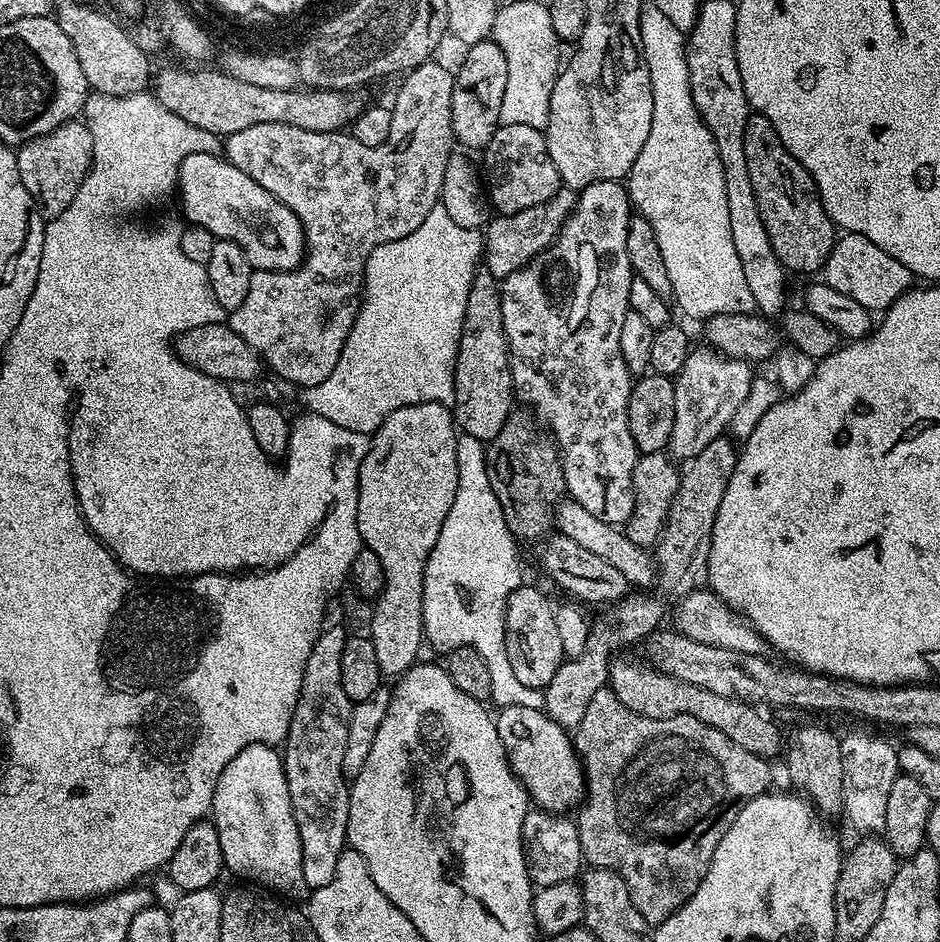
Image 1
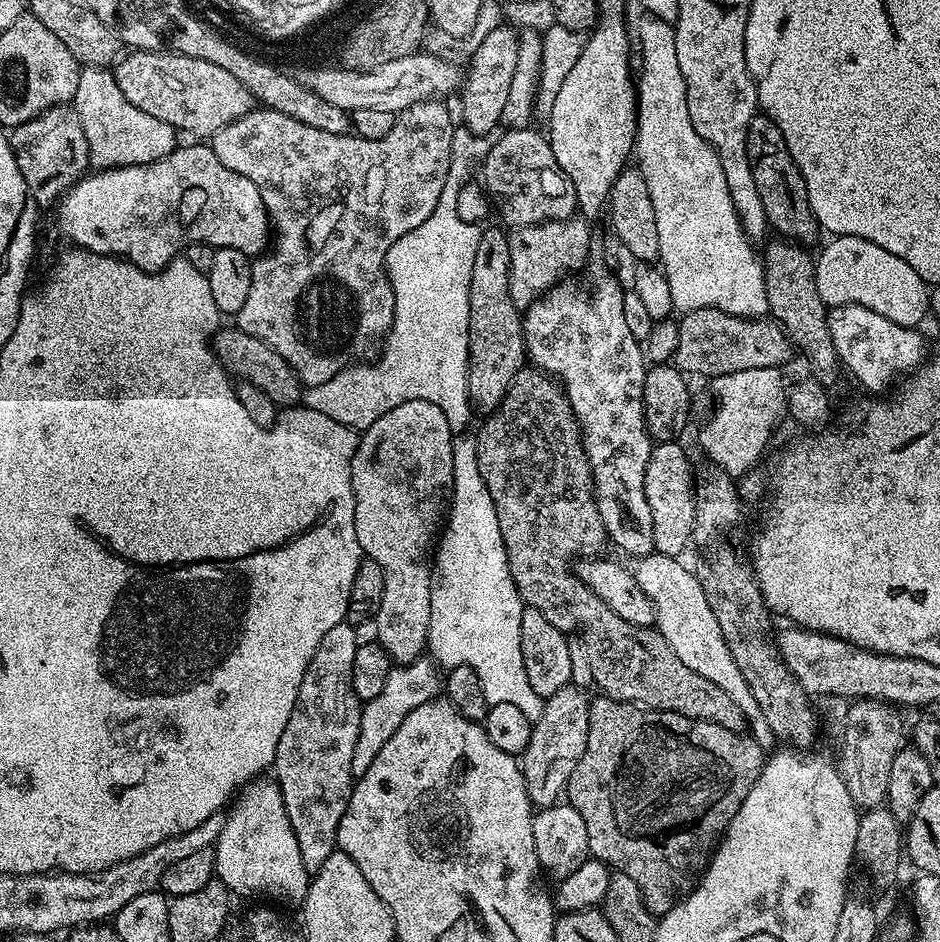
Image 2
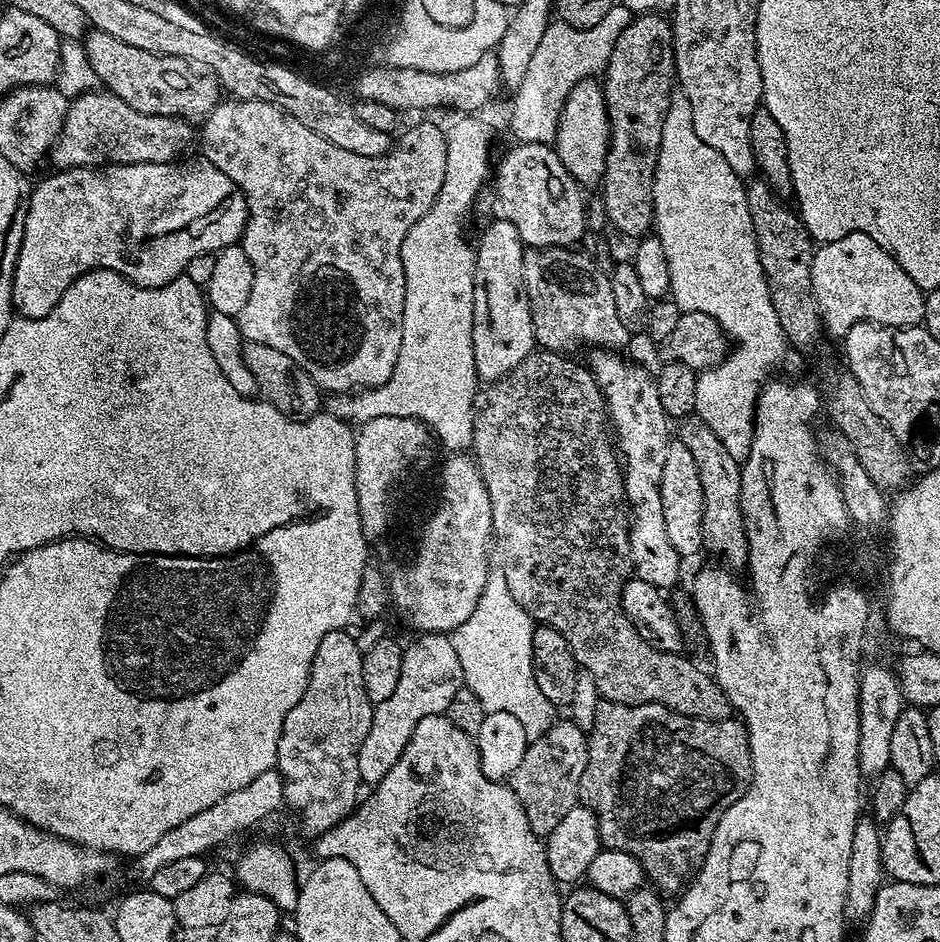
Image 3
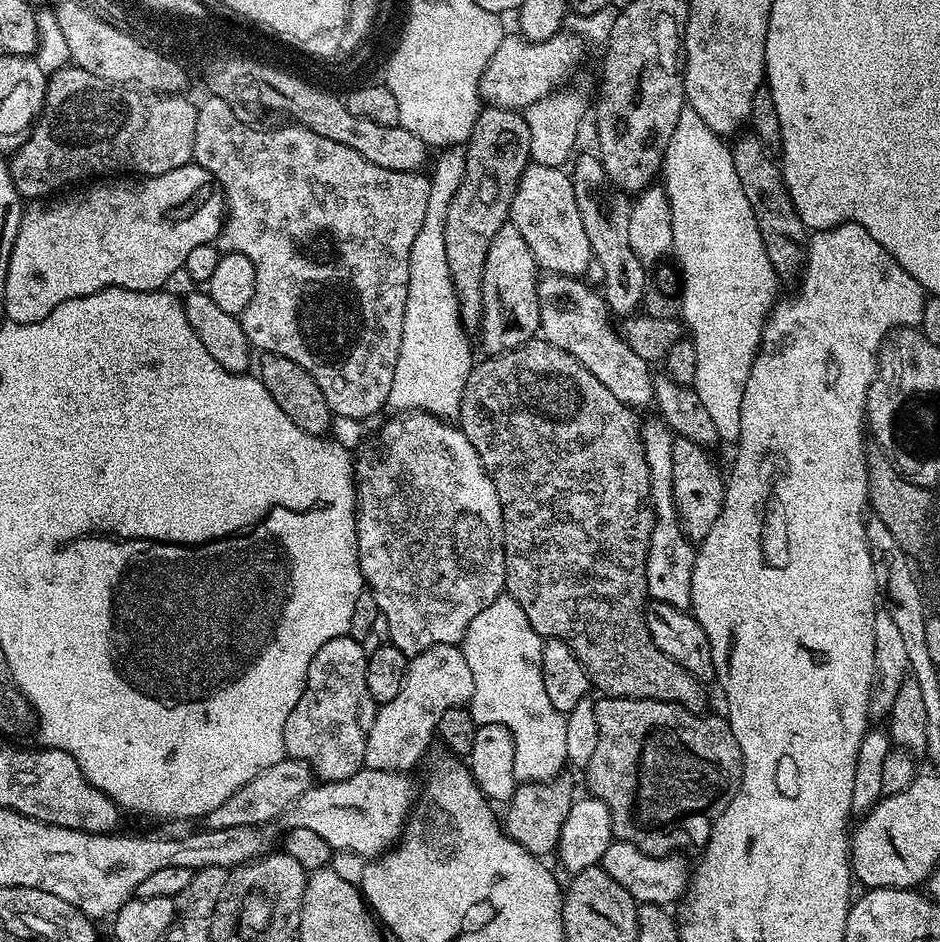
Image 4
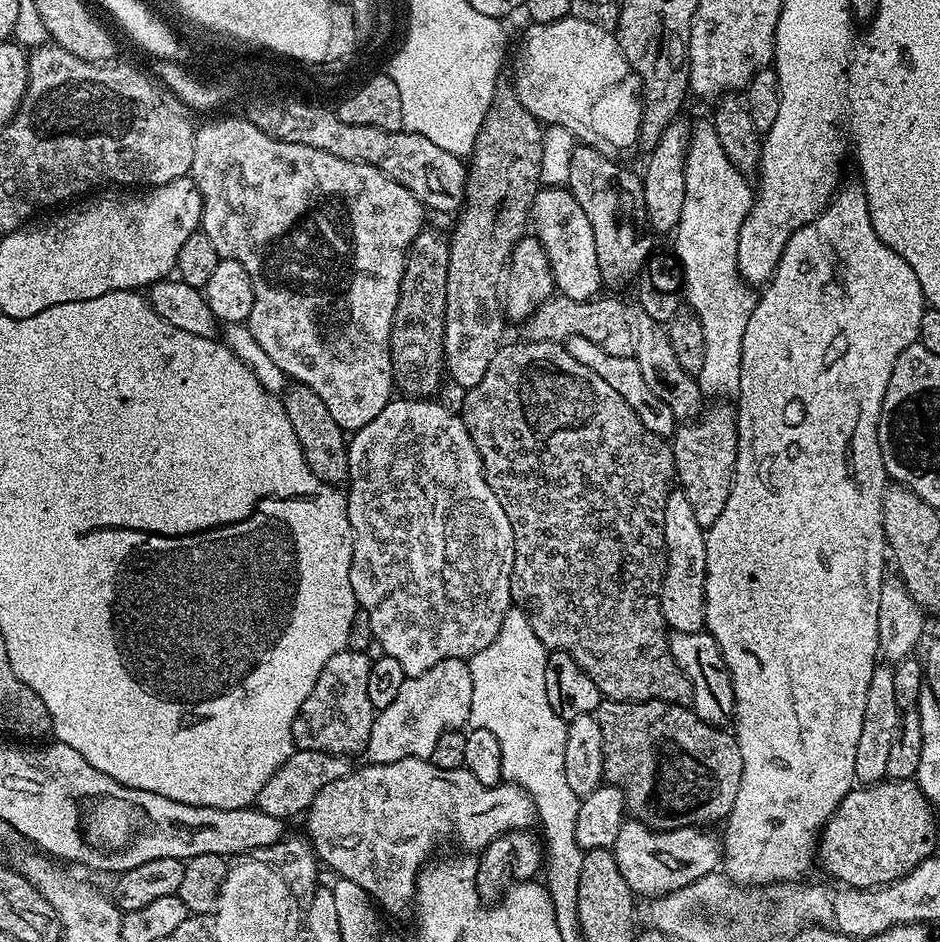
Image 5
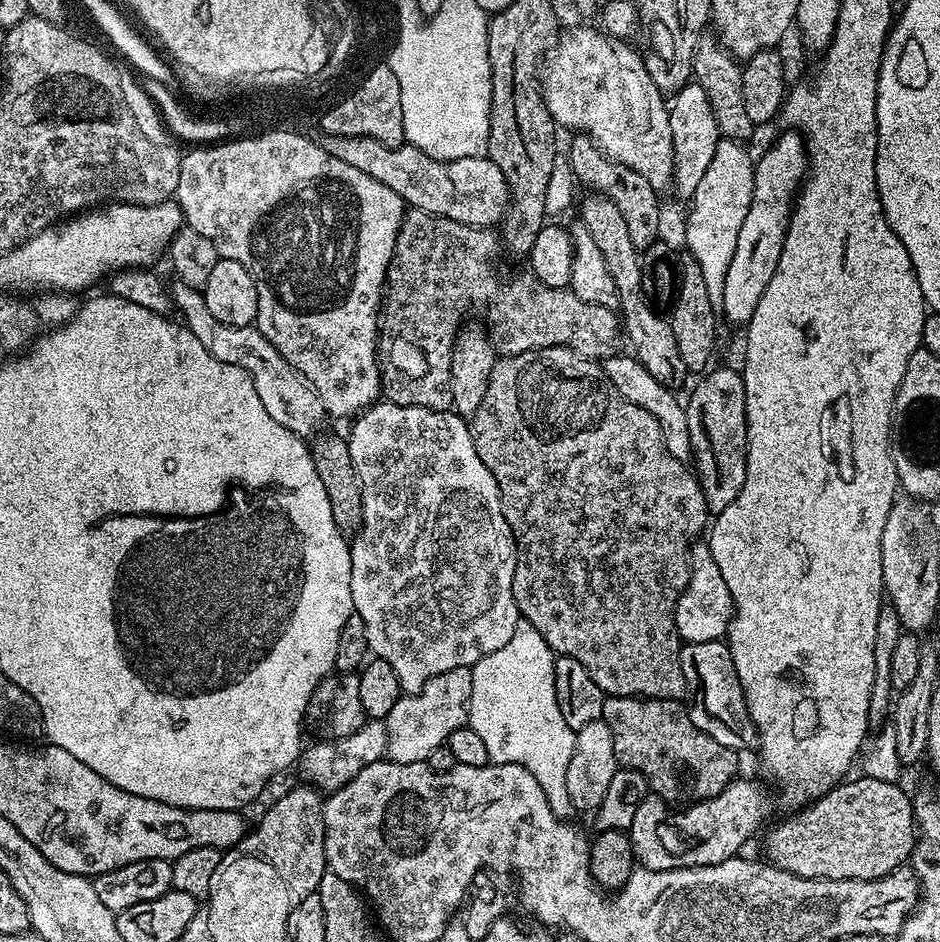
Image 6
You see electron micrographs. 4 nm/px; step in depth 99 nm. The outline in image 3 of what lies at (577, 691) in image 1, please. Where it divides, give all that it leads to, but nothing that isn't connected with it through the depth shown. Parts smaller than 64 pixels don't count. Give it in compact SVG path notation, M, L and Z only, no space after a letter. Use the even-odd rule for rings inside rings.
M570 718L557 719L544 731L543 736L535 737L525 747L522 762L518 762L511 769L510 787L514 790L518 802L522 802L526 822L530 822L530 830L534 830L537 838L547 838L554 830L554 826L558 826L558 822L562 822L562 818L566 818L566 814L570 814L570 810L577 807L578 782L582 782L582 770L586 770L587 761L587 735Z

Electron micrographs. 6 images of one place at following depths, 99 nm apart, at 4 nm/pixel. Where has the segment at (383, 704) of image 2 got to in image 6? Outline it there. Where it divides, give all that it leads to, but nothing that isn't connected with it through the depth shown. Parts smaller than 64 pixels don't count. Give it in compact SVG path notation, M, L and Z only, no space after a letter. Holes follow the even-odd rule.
M459 668L430 678L422 690L401 695L400 700L394 702L394 710L383 719L388 735L387 759L394 764L422 764L434 750L445 747L450 734L468 723L471 685L472 669Z

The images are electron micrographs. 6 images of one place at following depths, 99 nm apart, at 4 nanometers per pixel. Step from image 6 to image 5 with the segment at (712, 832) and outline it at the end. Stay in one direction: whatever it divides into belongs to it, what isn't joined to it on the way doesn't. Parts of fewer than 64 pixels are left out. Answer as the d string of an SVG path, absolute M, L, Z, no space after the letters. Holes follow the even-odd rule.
M625 819L624 825L618 830L618 838L612 843L612 853L618 862L618 870L622 870L622 878L626 878L626 886L637 897L651 898L665 896L668 892L678 890L682 886L688 886L690 882L698 882L698 878L709 876L717 871L722 864L722 840L712 830L703 827L675 828L669 832L654 832L640 820Z

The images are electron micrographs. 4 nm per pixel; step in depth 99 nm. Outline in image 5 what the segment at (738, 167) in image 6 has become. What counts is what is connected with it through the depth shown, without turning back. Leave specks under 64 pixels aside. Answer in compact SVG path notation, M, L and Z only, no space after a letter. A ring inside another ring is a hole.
M708 118L692 124L692 137L688 139L684 169L686 198L682 205L681 220L674 229L674 256L682 272L684 268L682 288L686 293L687 307L695 312L698 320L702 322L702 332L706 334L706 362L702 362L698 379L705 397L732 398L740 390L742 334L746 334L746 322L750 322L750 314L758 299L757 293L748 289L749 285L740 277L738 270L739 234L746 214L752 209L754 188L753 185L748 185L749 177L737 170L730 158L726 158L726 150L722 150L722 142L718 142L718 134Z

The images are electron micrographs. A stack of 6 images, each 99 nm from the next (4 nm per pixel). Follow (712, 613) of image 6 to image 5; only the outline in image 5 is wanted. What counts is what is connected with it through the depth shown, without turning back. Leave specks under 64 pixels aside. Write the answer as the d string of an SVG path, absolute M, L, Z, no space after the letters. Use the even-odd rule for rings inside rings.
M679 490L668 493L666 510L664 511L664 545L666 546L666 570L664 579L660 581L660 605L664 620L672 632L703 632L704 615L706 614L706 529L694 518L694 510L686 498L686 494Z

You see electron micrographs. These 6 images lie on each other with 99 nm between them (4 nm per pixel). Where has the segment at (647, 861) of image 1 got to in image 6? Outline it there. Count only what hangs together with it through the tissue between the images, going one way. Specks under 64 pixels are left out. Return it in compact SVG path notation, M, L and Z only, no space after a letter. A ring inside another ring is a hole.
M608 696L604 702L604 714L602 718L606 722L606 726L610 726L610 734L614 734L614 754L616 755L617 765L621 768L629 768L635 772L642 773L648 780L649 789L651 789L655 795L668 801L669 805L687 806L696 803L698 800L709 800L718 794L722 794L722 790L726 790L728 785L737 779L736 760L738 760L738 754L736 751L734 751L733 748L722 746L722 742L714 742L714 738L710 738L710 734L702 734L702 730L698 730L698 726L694 726L687 707L685 707L681 701L645 700L639 696Z

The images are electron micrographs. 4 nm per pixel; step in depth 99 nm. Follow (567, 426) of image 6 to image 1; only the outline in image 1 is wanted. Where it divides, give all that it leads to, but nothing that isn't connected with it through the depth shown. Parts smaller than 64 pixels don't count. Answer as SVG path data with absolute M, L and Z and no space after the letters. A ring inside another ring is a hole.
M509 419L497 436L487 441L484 453L486 474L513 537L520 542L539 541L549 531L547 528L554 524L553 513L548 513L548 503L559 501L565 495L564 471L555 443L550 442L539 427L531 428L516 419ZM620 658L611 661L608 670L608 684L612 692L620 701L630 710L634 710L638 714L642 714L646 718L670 718L671 716L689 716L690 718L698 718L698 722L706 722L706 726L714 726L714 730L722 730L722 734L726 734L726 738L730 738L730 742L734 742L738 746L742 746L742 750L750 750L750 754L756 754L765 758L772 758L776 751L781 751L782 736L780 740L780 732L776 729L776 724L768 716L763 716L763 711L757 710L753 705L746 704L742 700L731 700L722 694L710 694L710 690L702 690L702 686L694 686L685 680L679 680L673 676L667 676L661 672L657 672L655 668L644 664L627 664Z

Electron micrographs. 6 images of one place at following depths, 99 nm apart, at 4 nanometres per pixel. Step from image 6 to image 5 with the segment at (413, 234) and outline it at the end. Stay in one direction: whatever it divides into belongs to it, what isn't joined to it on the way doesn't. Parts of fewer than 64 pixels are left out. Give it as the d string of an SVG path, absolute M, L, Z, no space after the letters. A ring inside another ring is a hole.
M421 230L408 247L398 310L392 323L392 374L394 384L408 398L432 398L440 388L444 363L444 315L449 241L440 232ZM559 294L553 295L551 300L538 306L534 314L523 321L523 339L537 344L543 340L566 342L572 336L581 336L594 342L594 346L602 346L606 354L614 354L618 358L635 357L636 330L633 317L628 317L628 308L622 301L603 296L590 300L571 300Z

